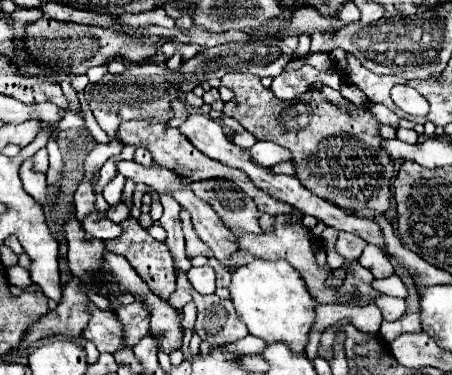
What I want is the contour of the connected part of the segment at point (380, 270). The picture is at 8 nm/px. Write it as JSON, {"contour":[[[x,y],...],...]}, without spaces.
{"contour":[[[371,244],[363,250],[363,256],[359,258],[359,264],[361,264],[363,268],[371,270],[371,274],[373,274],[375,278],[387,278],[387,276],[393,276],[393,274],[395,274],[389,258],[381,252],[381,248],[371,246]]]}

